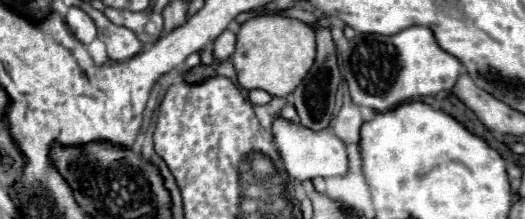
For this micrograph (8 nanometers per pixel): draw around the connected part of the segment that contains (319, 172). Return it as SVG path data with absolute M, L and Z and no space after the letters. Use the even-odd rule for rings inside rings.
M284 117L274 119L270 127L274 133L274 143L278 147L282 163L292 179L308 181L314 177L344 177L348 173L346 145L336 135L332 135L328 129L312 131L312 129L296 123L296 121L288 121Z

